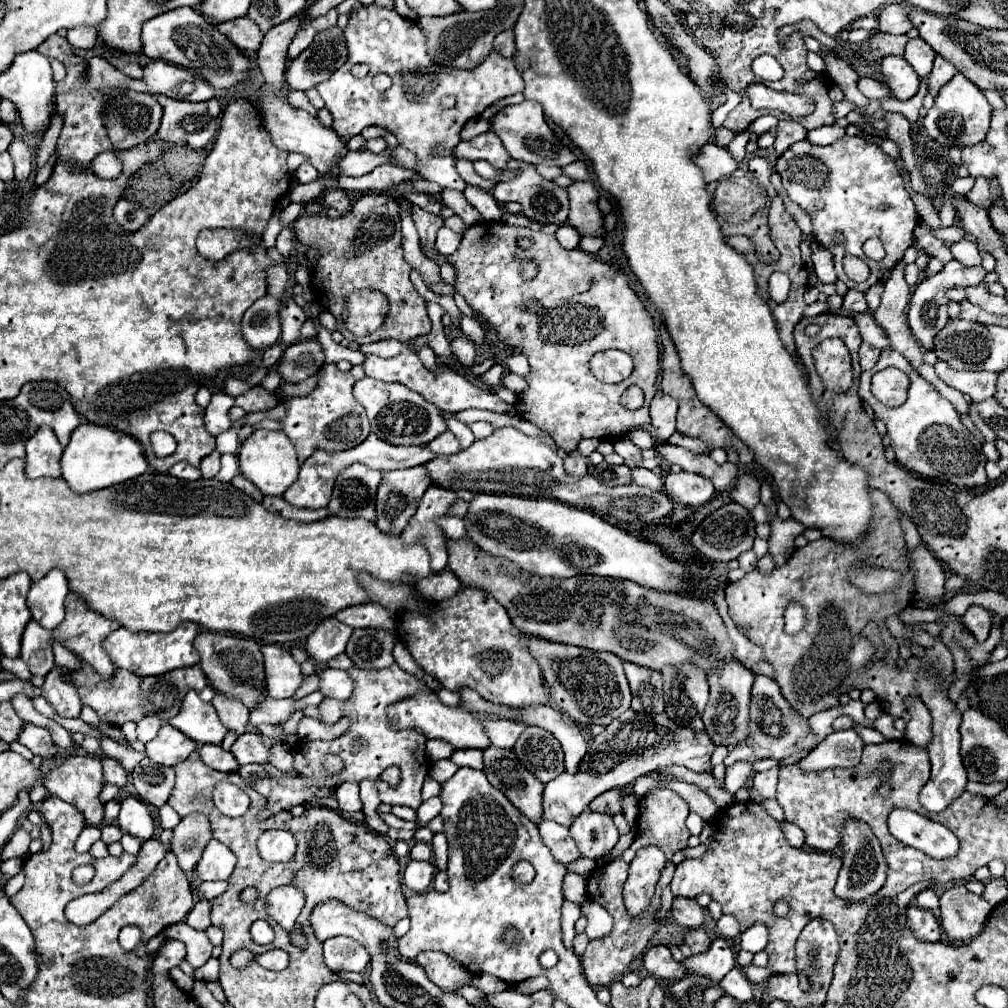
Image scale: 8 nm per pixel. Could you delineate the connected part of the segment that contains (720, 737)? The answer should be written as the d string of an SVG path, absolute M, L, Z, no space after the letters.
M728 662L724 668L718 668L716 672L710 674L710 700L704 710L704 726L706 734L716 746L726 746L732 748L740 742L744 742L750 736L750 690L754 676L748 672L740 662Z

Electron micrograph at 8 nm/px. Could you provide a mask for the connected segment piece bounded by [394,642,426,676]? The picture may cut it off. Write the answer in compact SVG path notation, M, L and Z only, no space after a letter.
M398 642L398 644L394 646L394 660L396 660L402 668L406 668L406 672L418 672L418 676L426 676L426 672L422 672L422 670L418 668L418 664L414 664L410 652L406 652L406 646L404 646L402 642Z

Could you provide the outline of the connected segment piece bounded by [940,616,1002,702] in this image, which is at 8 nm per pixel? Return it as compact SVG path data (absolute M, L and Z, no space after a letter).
M944 616L940 622L942 622L942 642L950 648L954 656L954 666L958 672L958 682L948 692L948 700L956 702L962 690L970 684L970 672L976 666L982 666L988 662L990 652L1002 638L1002 628L992 626L990 636L986 638L986 642L980 644L974 640L974 636L962 630L962 626L958 624L960 622L958 616Z

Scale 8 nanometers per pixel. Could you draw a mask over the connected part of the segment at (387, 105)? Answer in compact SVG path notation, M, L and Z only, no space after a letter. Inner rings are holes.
M376 4L362 6L350 14L348 26L344 28L344 38L348 48L346 64L340 66L326 80L326 84L316 86L322 100L326 102L326 108L334 116L332 128L338 132L338 136L352 138L366 126L382 126L390 130L404 148L418 156L420 176L424 180L436 182L442 188L464 190L466 182L454 168L452 150L460 142L460 130L468 120L480 116L484 108L498 102L500 98L522 92L522 76L514 68L514 62L504 58L500 52L490 52L486 60L474 70L438 66L430 60L426 36L418 24L398 16L392 8L382 8ZM358 62L366 62L372 68L372 76L362 80L354 78L350 68ZM380 72L392 78L392 88L386 92L378 92L372 86L372 78ZM442 96L456 96L456 106L442 108ZM436 144L442 144L450 154L432 156L430 150Z

